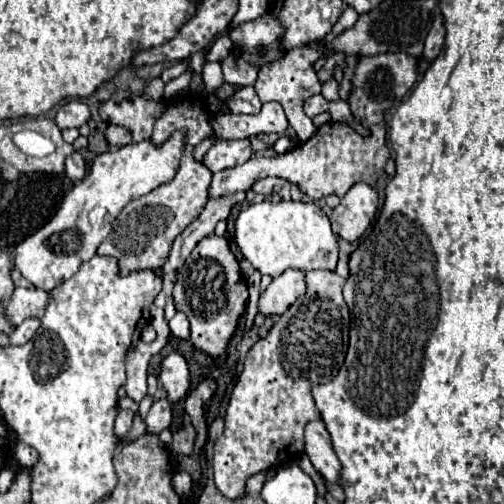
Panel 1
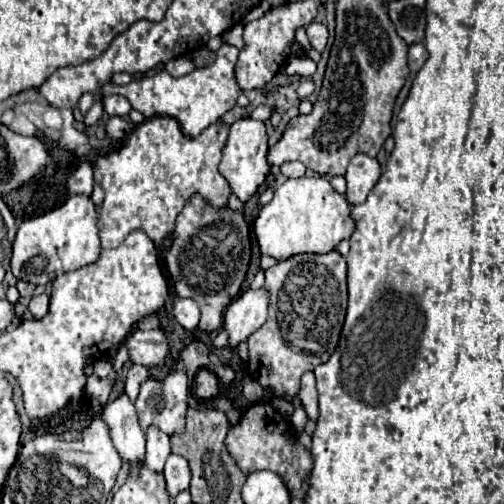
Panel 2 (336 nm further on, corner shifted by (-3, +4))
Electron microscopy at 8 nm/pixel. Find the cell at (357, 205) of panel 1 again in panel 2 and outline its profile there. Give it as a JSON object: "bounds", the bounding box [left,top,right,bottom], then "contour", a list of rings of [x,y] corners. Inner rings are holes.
{"bounds":[344,154,380,204],"contour":[[[356,154],[350,164],[348,170],[344,174],[346,182],[348,182],[348,190],[346,190],[346,200],[348,204],[362,204],[368,196],[368,192],[372,190],[372,186],[378,182],[380,178],[380,164],[376,158],[364,156],[364,154]]]}

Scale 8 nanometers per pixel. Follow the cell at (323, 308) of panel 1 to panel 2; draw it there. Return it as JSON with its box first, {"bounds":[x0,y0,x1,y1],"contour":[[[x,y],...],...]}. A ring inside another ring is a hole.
{"bounds":[248,252,346,400],"contour":[[[336,252],[328,254],[300,254],[288,260],[280,260],[276,266],[266,270],[266,284],[270,292],[270,316],[262,328],[248,338],[248,370],[258,372],[262,388],[272,388],[272,394],[292,400],[300,390],[300,378],[304,372],[312,372],[318,364],[328,362],[338,346],[338,338],[346,316],[346,260]]]}

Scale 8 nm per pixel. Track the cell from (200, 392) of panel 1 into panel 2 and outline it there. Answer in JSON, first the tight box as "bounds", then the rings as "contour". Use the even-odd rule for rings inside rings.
{"bounds":[182,340,212,384],"contour":[[[194,340],[192,344],[188,344],[184,350],[182,350],[182,362],[186,366],[186,374],[188,374],[188,380],[190,384],[194,382],[194,376],[200,368],[212,368],[212,360],[210,360],[210,348],[200,342],[200,340]]]}

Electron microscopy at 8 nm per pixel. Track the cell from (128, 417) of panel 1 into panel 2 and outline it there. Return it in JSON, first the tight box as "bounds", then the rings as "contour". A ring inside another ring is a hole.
{"bounds":[126,366,148,402],"contour":[[[132,366],[130,370],[128,370],[128,378],[126,378],[126,396],[134,402],[136,400],[136,396],[138,396],[138,392],[140,392],[140,386],[148,380],[148,370],[144,368],[144,366]]]}

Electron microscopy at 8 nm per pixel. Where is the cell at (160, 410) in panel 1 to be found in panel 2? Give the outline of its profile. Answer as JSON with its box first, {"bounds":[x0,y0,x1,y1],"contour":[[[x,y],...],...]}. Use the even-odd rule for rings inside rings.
{"bounds":[144,426,170,472],"contour":[[[148,426],[144,430],[144,436],[146,436],[144,464],[154,472],[162,472],[164,462],[170,454],[170,438],[162,430],[158,430],[156,426]]]}

